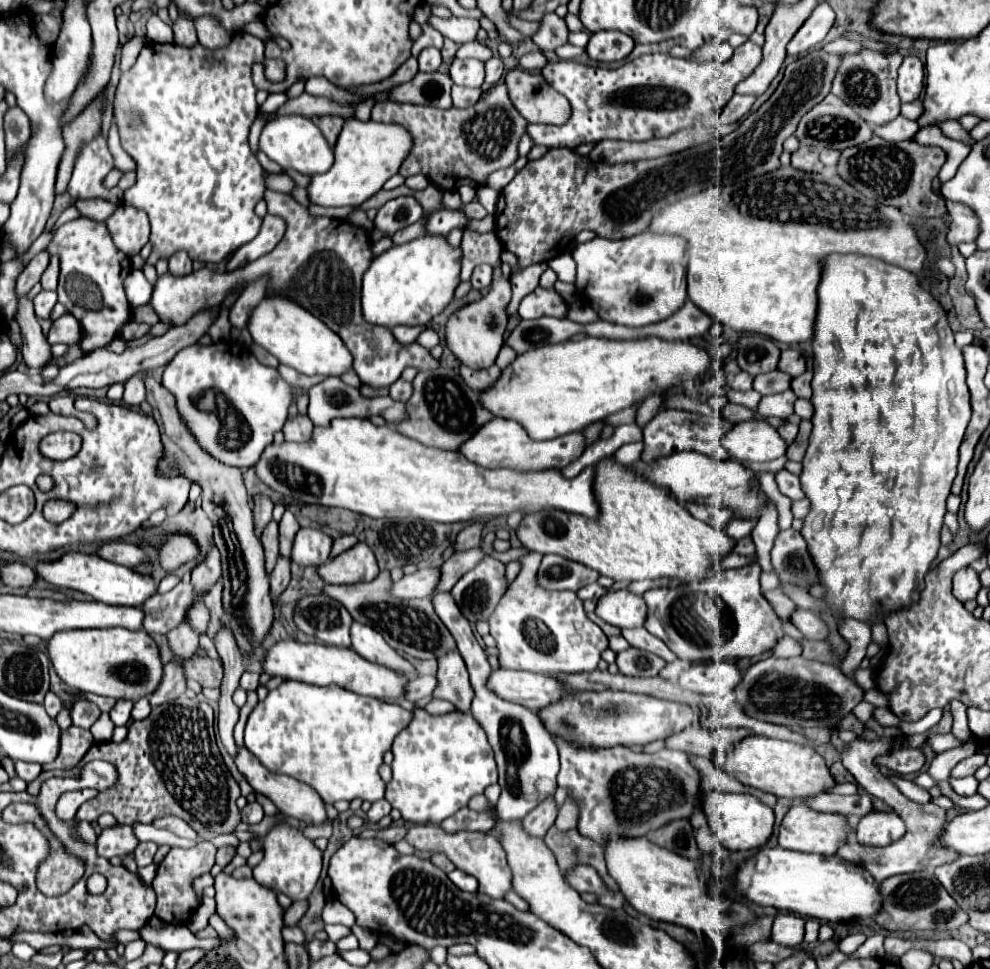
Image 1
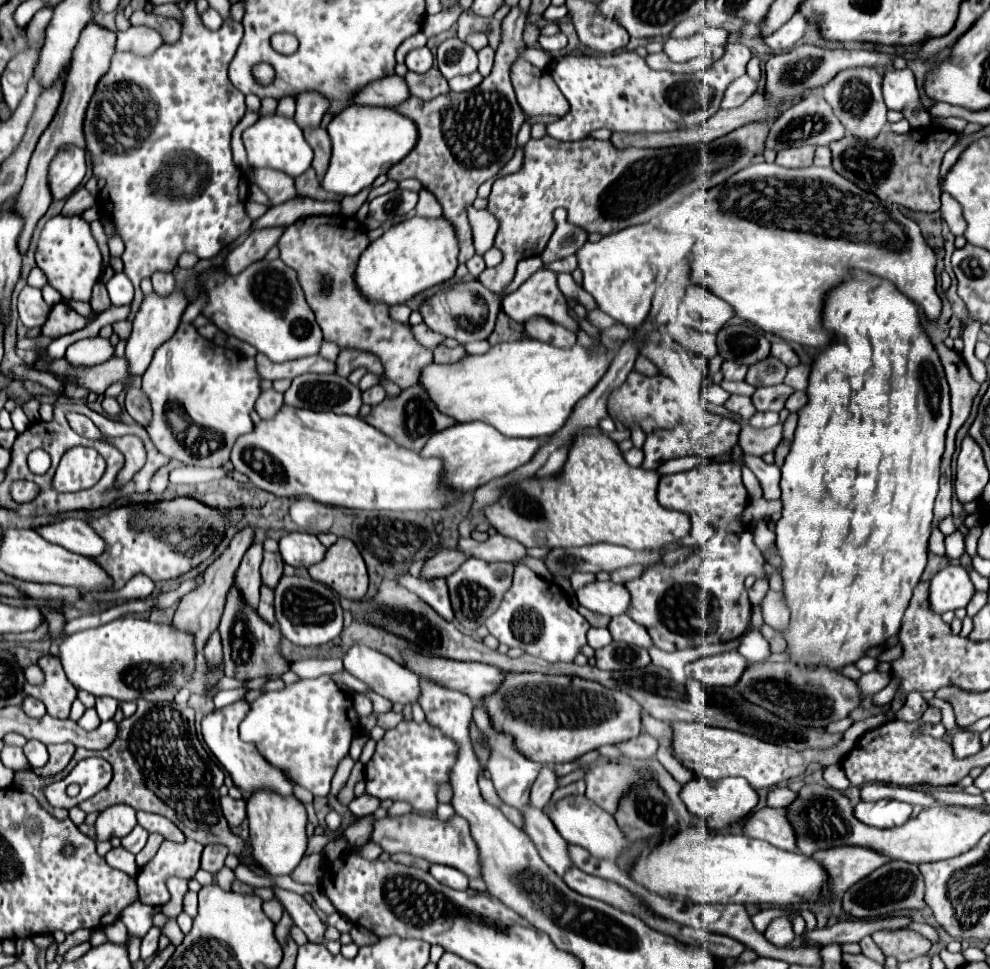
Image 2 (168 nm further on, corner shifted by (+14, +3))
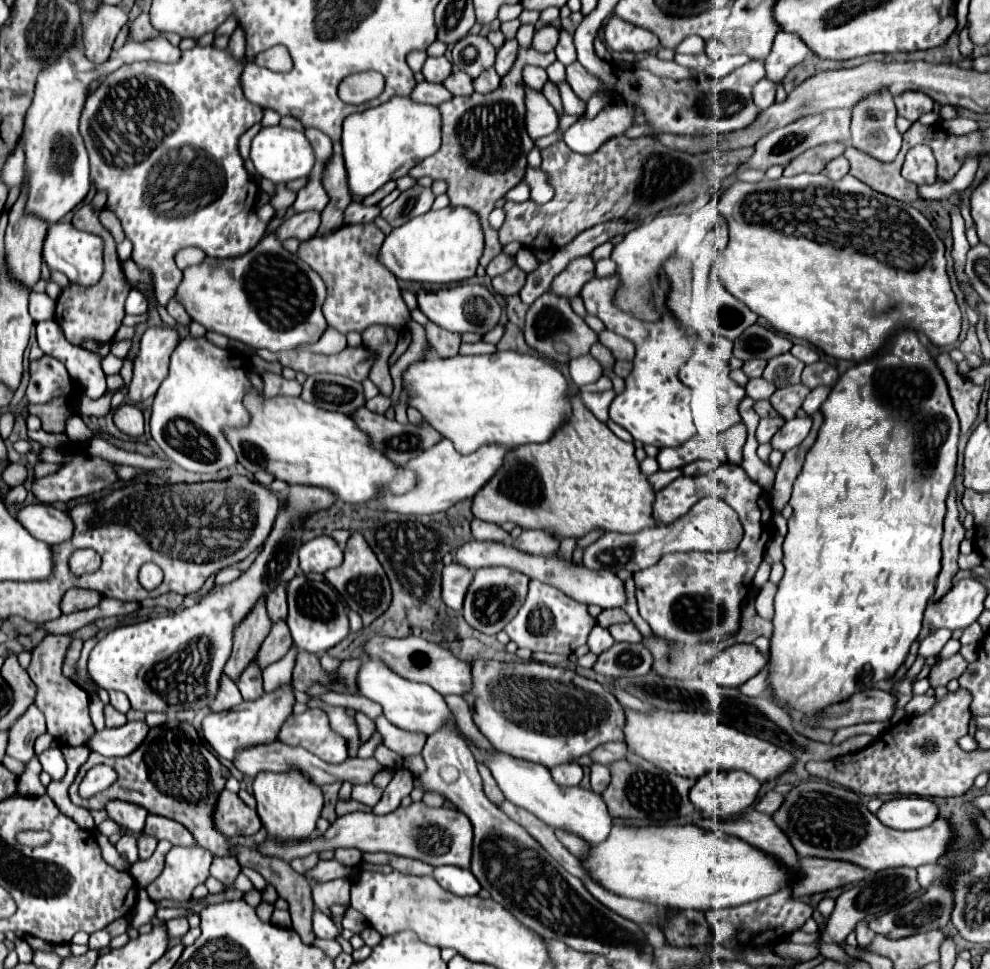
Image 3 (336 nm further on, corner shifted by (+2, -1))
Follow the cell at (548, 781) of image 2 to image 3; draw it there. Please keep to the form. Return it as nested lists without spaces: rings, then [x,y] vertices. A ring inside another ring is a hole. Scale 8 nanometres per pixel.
[[[576,762],[574,764],[560,764],[560,766],[552,768],[550,774],[558,786],[578,786],[582,780],[582,768]]]

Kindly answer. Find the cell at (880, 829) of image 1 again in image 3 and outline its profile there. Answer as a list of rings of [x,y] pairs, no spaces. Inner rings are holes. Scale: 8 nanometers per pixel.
[[[894,798],[884,802],[876,812],[876,818],[894,830],[916,830],[932,824],[938,816],[938,808],[928,798]]]

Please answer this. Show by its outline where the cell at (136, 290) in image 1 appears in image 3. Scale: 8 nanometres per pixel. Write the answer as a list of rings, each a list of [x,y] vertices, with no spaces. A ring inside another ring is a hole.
[[[130,290],[126,298],[126,314],[144,314],[148,310],[148,300],[144,298],[142,292]]]

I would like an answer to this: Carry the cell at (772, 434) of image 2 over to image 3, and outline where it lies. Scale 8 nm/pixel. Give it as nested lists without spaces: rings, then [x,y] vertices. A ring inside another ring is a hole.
[[[808,416],[804,418],[792,418],[788,420],[778,432],[776,436],[772,436],[770,444],[774,450],[780,450],[780,452],[788,452],[790,448],[798,446],[810,432],[810,426],[812,426],[812,420]]]

